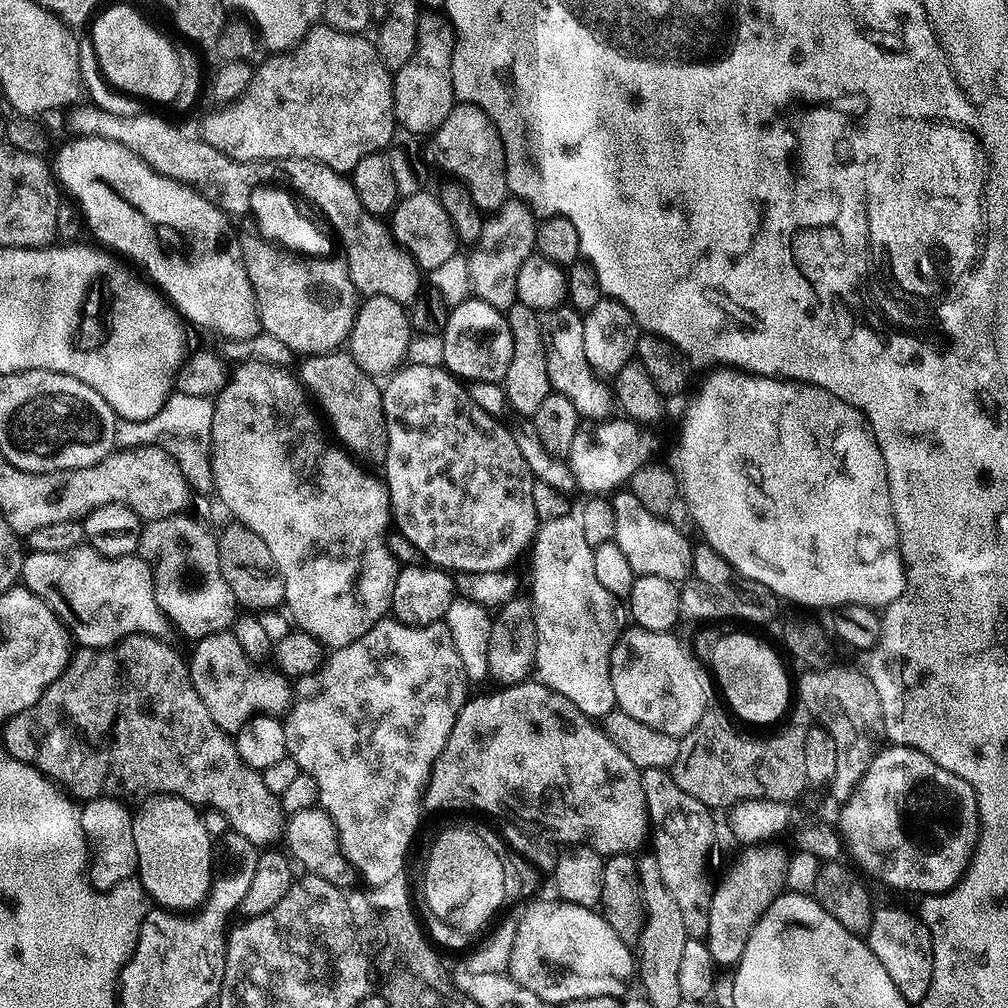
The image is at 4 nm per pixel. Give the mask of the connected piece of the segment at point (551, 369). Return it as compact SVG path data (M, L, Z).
M567 303L539 313L542 330L542 362L546 362L546 378L551 391L560 392L574 402L574 408L585 421L606 420L613 415L614 392L597 376L586 360L583 338L584 317Z

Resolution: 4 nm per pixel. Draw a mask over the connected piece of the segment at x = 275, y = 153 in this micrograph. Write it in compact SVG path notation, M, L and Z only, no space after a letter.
M317 23L306 34L306 38L301 44L293 48L291 52L283 54L272 54L265 59L264 63L255 65L250 86L235 101L235 103L223 107L204 126L202 138L210 146L217 148L222 154L226 154L235 160L281 160L282 158L306 158L307 160L317 160L326 166L333 168L335 172L345 174L351 173L362 158L366 158L375 152L383 153L384 147L392 140L392 135L398 132L396 115L394 114L394 98L392 97L393 73L378 58L378 50L375 43L364 34L346 34L342 30L334 30L330 25Z

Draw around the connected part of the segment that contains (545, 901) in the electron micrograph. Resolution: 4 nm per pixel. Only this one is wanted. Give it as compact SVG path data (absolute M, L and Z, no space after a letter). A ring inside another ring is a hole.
M537 890L515 905L514 915L528 916L528 918L522 918L524 924L512 924L514 934L511 934L512 944L510 946L516 946L516 948L510 948L510 950L514 950L514 966L500 966L500 970L514 968L513 982L521 982L522 961L526 956L532 960L539 958L540 951L544 948L544 928L540 924L548 924L548 990L546 990L546 997L552 1005L563 1006L574 998L594 998L595 996L620 998L629 991L629 989L627 990L628 979L631 976L633 979L638 968L633 949L622 938L618 938L616 931L599 911L583 908L577 904L558 902L555 891L548 890L548 893L544 893L544 890Z

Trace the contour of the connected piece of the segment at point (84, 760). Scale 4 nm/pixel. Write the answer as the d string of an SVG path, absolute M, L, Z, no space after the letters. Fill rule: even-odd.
M134 635L134 637L127 638L116 647L93 648L85 646L81 651L75 652L71 655L65 670L49 685L47 693L43 695L40 702L22 711L21 714L15 715L14 718L5 721L5 739L8 739L8 744L12 744L12 748L16 748L16 752L20 752L20 756L28 756L28 759L36 758L44 771L52 772L52 775L56 776L57 779L64 780L65 784L68 784L74 792L77 792L77 795L81 795L85 801L98 798L121 799L126 797L124 795L134 798L133 800L143 800L160 792L174 792L197 808L208 807L212 810L221 811L226 816L226 820L230 822L230 827L242 830L242 834L246 834L246 838L250 838L252 847L260 852L291 845L292 821L289 813L284 812L282 806L278 806L275 791L268 788L266 782L240 760L240 756L236 752L234 736L227 733L225 728L220 727L215 722L205 703L202 702L189 663L175 655L174 646L171 643L166 644L164 642L166 641L159 637Z

